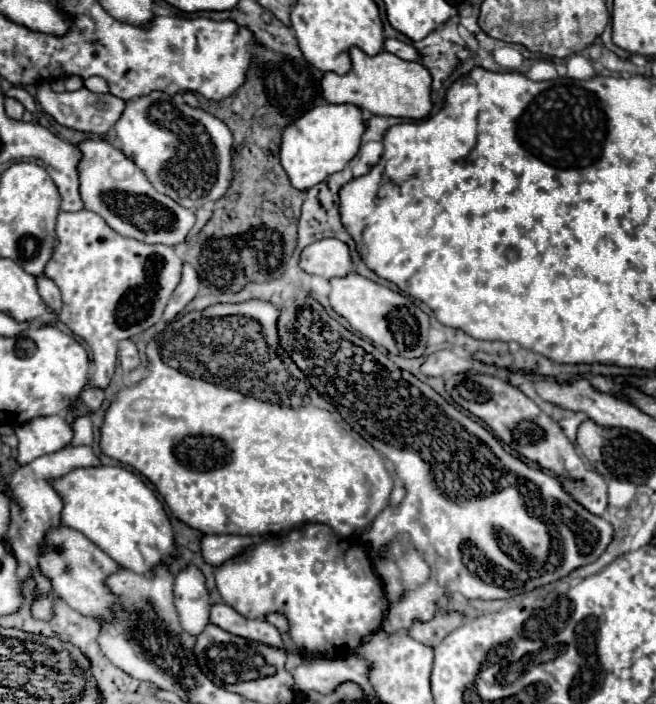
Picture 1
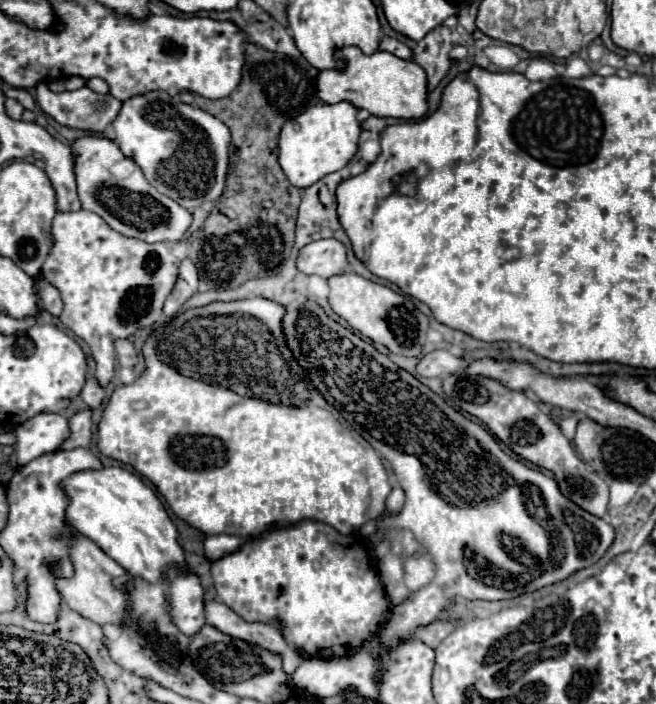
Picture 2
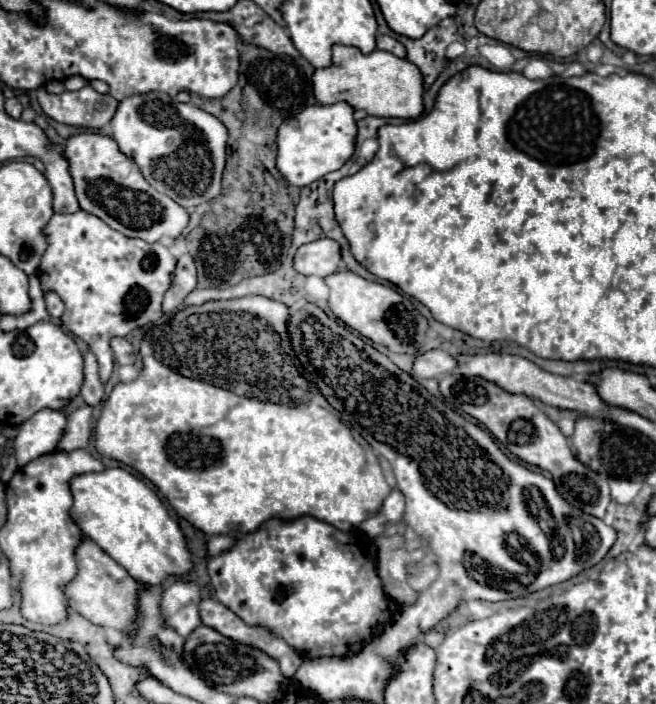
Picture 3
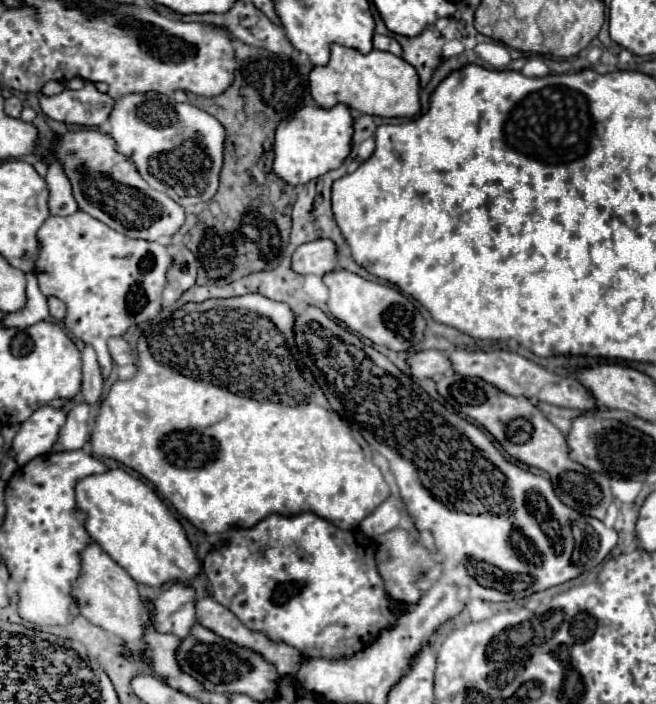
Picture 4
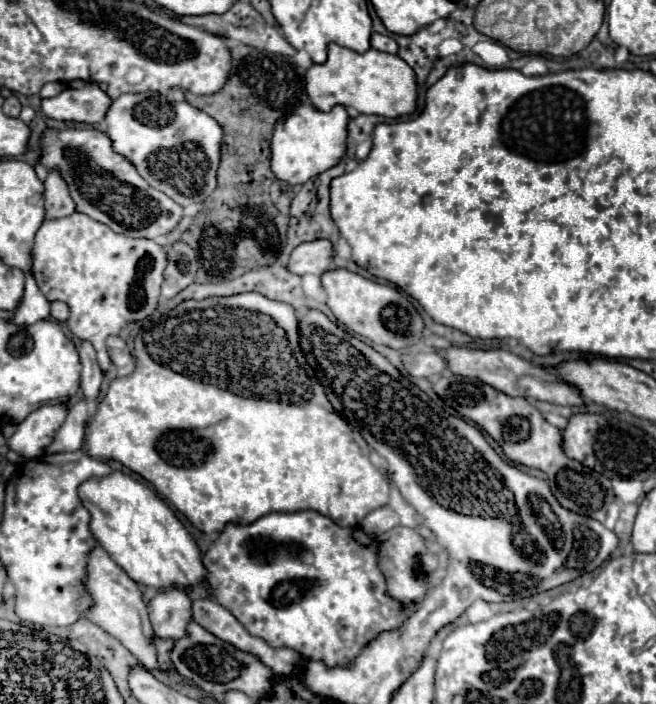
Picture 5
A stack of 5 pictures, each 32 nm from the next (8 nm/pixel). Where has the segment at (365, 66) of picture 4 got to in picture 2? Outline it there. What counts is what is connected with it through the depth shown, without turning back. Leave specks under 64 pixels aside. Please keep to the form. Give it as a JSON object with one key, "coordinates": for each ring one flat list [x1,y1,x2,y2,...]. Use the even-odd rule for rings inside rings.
{"coordinates":[[356,46,338,48,336,60,344,60,342,70,320,70,316,78,318,98,324,104,336,104,346,100,356,108,368,110,372,116,392,116,406,120,416,120,426,114,426,74,412,60,402,60,390,52,380,50,366,56]]}

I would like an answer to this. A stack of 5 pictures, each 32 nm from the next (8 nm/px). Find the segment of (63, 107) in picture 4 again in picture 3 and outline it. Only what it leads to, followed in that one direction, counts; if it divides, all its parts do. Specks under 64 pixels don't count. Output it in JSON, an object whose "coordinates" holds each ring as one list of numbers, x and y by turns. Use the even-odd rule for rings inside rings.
{"coordinates":[[90,84,76,92,64,90,62,94,48,94,44,88,40,88,38,102,42,112,56,122,92,130,98,130,110,122,118,106,118,100,114,100,110,94,96,92]]}

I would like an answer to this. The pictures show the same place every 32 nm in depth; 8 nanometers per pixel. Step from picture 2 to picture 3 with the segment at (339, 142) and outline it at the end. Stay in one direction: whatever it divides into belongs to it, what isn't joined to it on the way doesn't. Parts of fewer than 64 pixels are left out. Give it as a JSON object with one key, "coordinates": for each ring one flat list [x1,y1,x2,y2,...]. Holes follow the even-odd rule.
{"coordinates":[[346,102,334,106,308,106,296,118,296,124,282,124,276,138,276,166,282,178,292,186,308,186,324,174,338,170,354,152,356,120,354,110]]}

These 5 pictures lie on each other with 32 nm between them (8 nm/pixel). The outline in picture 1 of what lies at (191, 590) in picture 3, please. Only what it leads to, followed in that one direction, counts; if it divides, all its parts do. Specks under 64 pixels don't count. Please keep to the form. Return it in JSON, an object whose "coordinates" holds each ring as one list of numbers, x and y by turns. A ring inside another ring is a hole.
{"coordinates":[[196,566,184,568,174,580,174,606,178,610,178,620,188,634,200,634,208,624,208,590,204,586,204,576]]}

